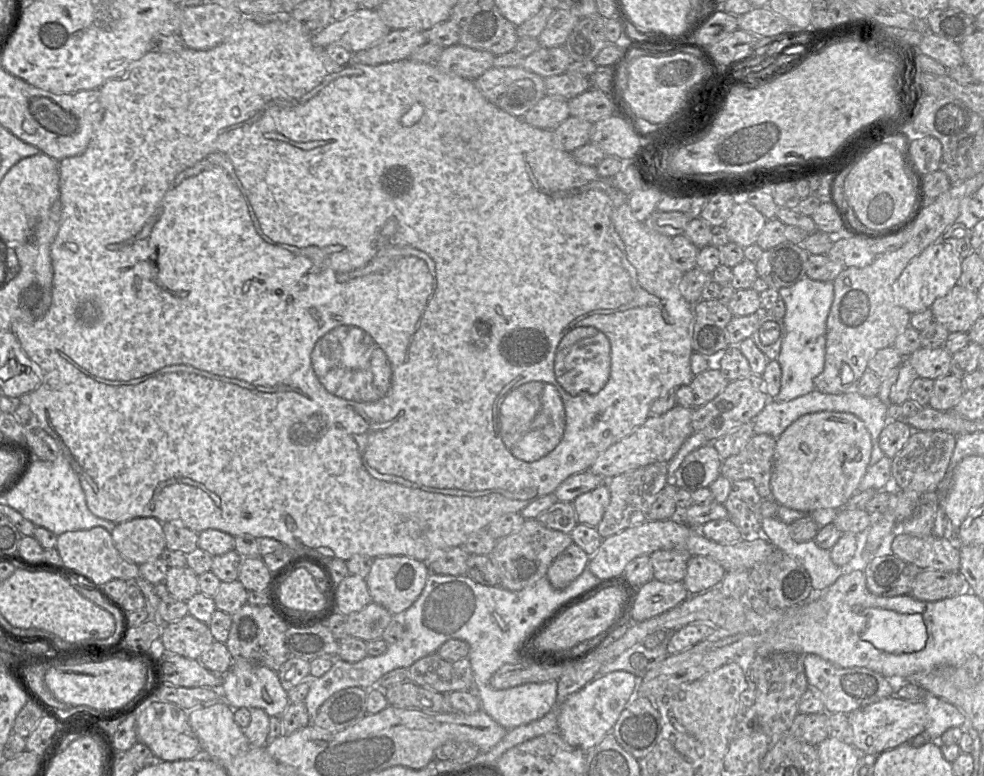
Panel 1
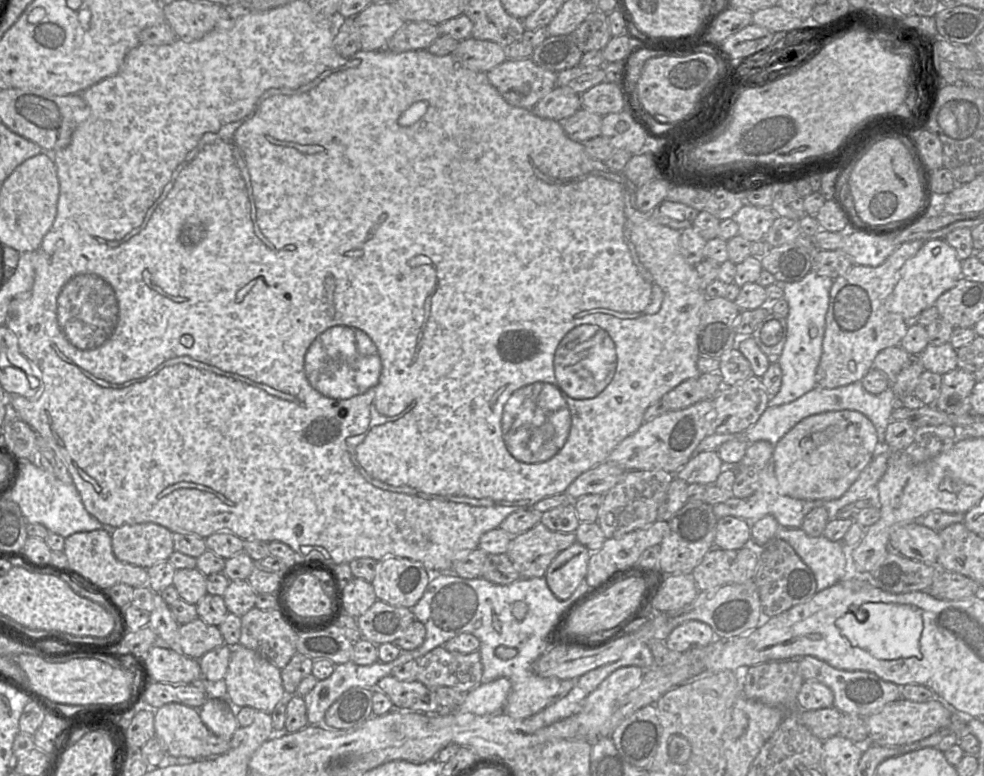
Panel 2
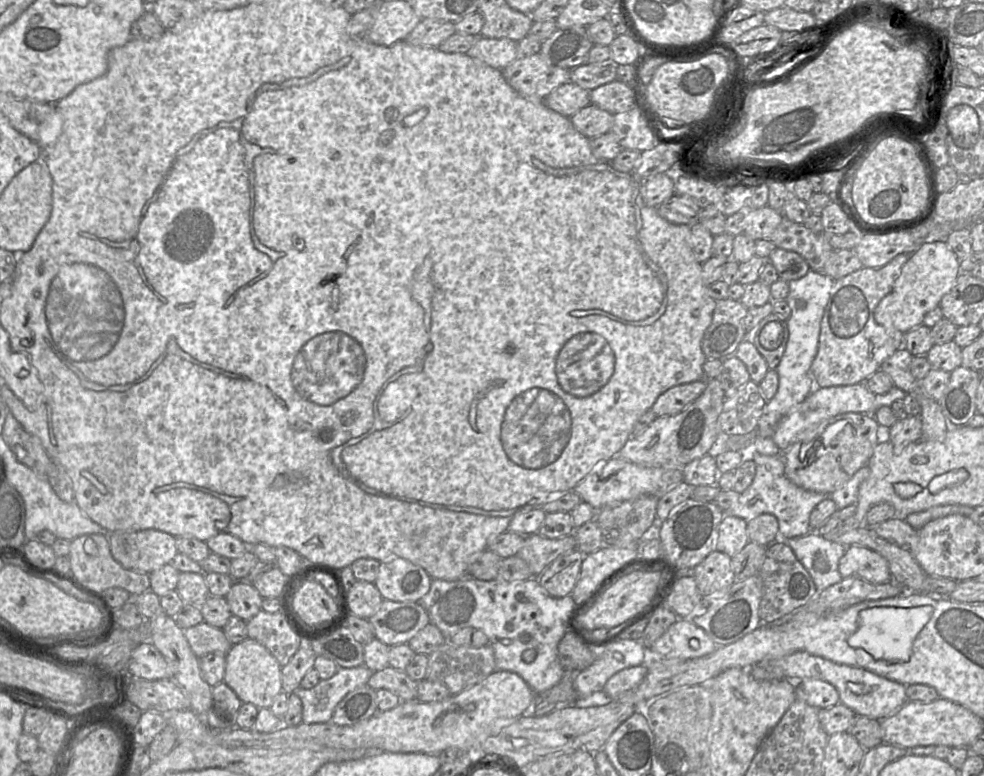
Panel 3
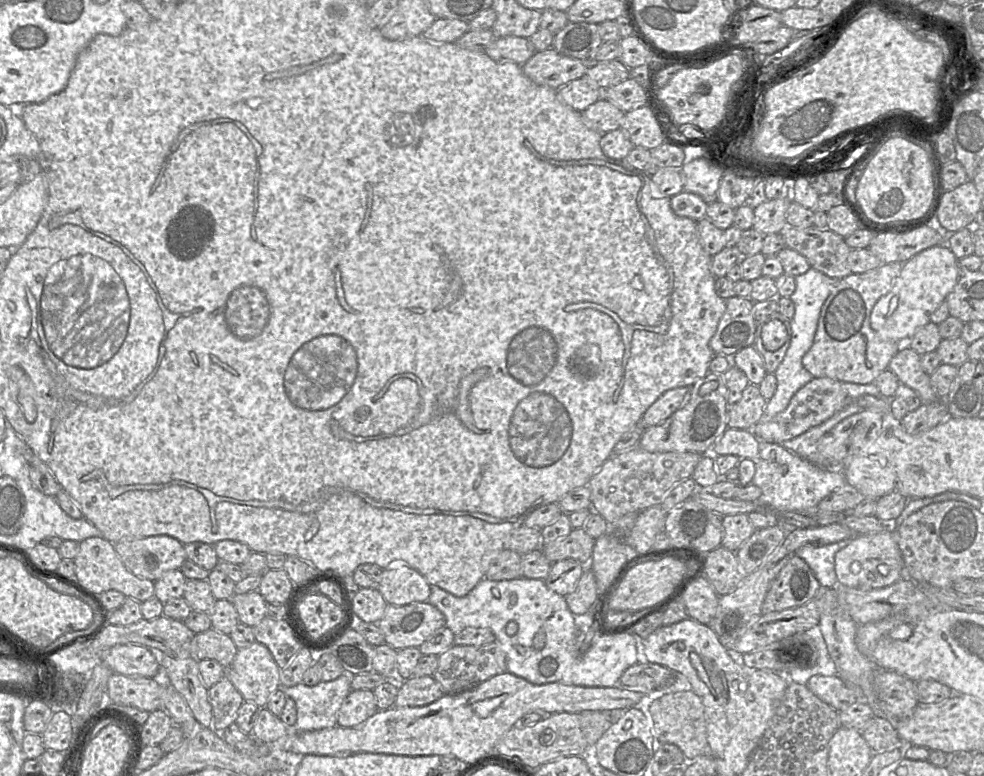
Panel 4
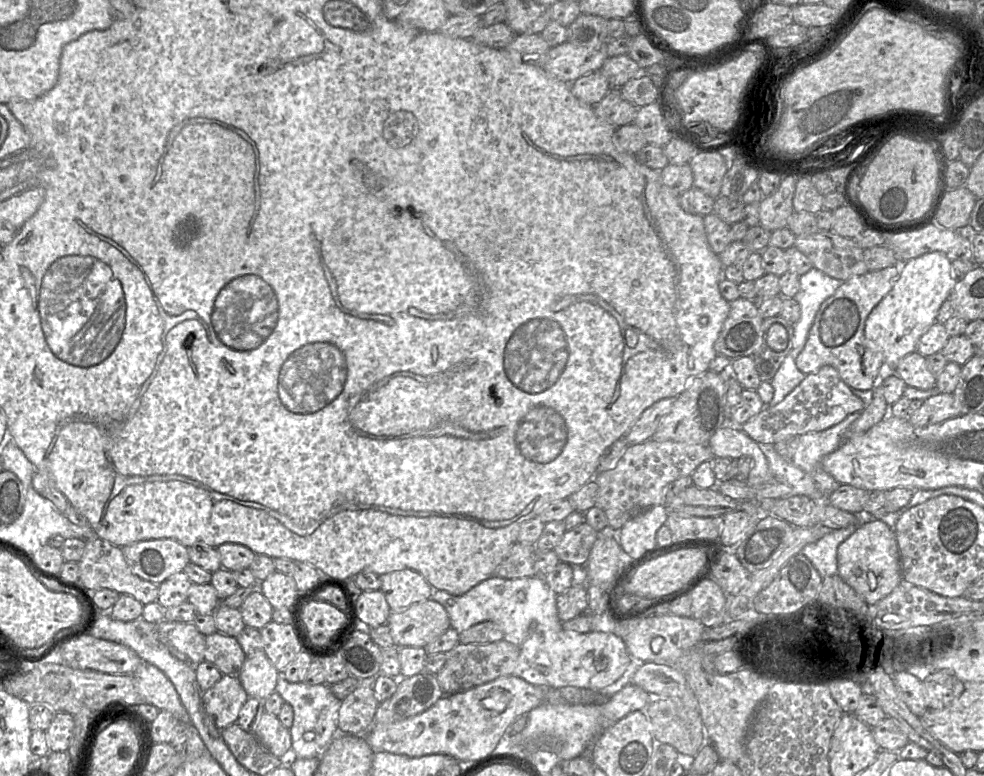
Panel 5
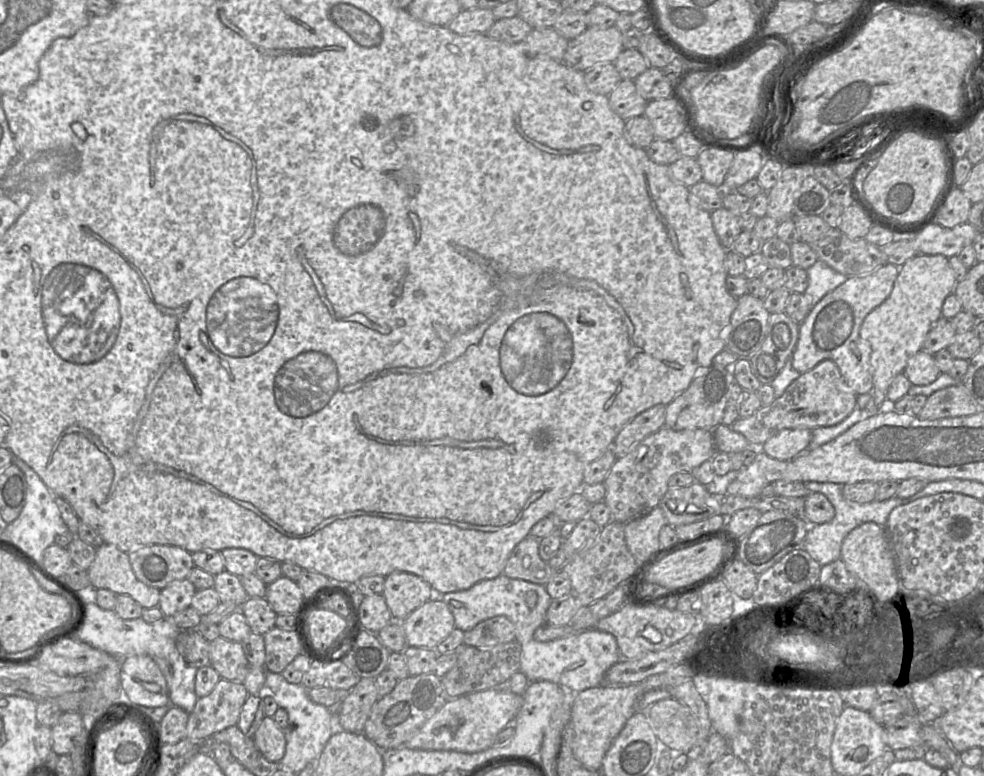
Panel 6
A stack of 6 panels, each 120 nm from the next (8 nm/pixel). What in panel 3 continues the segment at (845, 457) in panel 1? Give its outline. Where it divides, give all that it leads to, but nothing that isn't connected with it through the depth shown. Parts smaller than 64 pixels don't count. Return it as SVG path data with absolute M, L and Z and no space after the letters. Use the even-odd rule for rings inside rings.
M849 412L822 421L802 441L782 451L785 475L795 485L809 491L831 494L840 489L860 468L867 465L875 446L889 440L888 430L882 430L874 416Z

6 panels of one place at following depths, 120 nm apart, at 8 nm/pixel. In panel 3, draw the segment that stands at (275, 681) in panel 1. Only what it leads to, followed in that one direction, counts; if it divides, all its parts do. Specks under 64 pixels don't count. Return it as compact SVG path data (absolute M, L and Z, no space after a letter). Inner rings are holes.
M247 638L232 645L226 654L225 682L242 703L251 703L258 708L270 708L282 691L281 666L274 656L257 641Z

